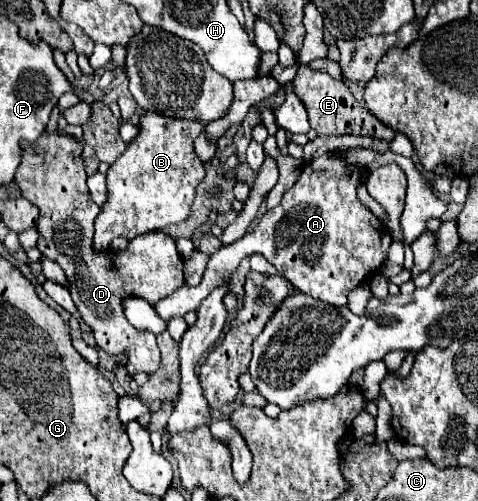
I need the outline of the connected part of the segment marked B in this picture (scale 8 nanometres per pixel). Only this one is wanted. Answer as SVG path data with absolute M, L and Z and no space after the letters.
M146 112L142 116L140 134L136 136L134 142L128 144L126 152L108 170L108 202L96 218L96 236L94 236L96 250L108 250L112 238L116 236L136 238L152 230L162 230L168 224L178 224L190 214L196 186L204 178L204 164L198 160L192 148L192 142L202 132L202 128L204 128L202 122L176 120L156 112Z

